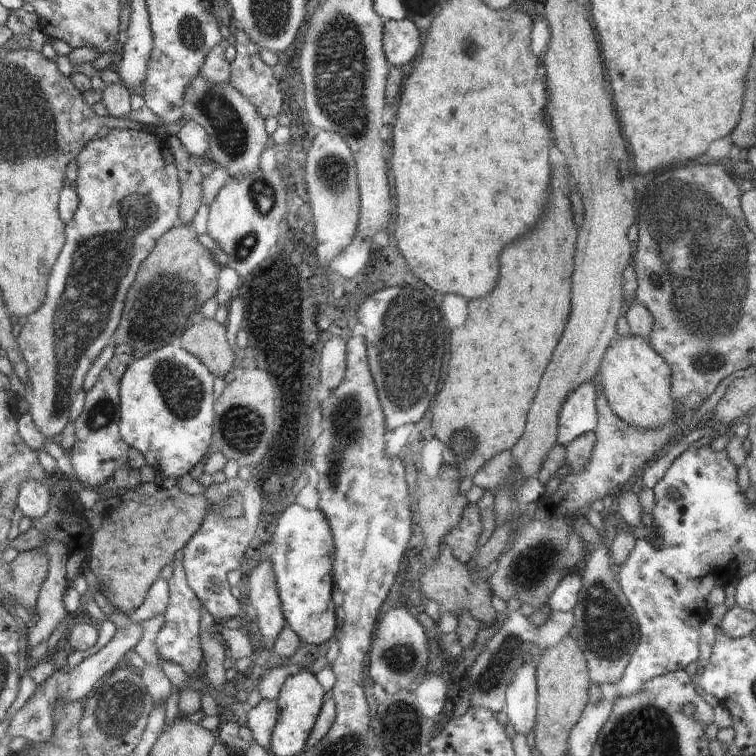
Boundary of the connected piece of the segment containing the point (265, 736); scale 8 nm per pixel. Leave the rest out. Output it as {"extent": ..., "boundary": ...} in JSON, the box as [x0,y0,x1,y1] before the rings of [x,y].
{"extent":[247,698,280,751],"boundary":[[[264,698],[255,708],[247,713],[248,727],[250,732],[252,732],[253,739],[259,746],[268,751],[271,751],[271,736],[279,718],[278,714],[280,712],[278,711],[276,700],[264,700]]]}

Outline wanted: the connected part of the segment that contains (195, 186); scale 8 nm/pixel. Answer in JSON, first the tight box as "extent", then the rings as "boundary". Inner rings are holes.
{"extent":[164,135,205,224],"boundary":[[[169,135],[164,142],[172,150],[180,180],[179,219],[183,224],[192,224],[201,206],[204,176],[200,167],[205,158],[188,154],[186,146],[176,136]]]}

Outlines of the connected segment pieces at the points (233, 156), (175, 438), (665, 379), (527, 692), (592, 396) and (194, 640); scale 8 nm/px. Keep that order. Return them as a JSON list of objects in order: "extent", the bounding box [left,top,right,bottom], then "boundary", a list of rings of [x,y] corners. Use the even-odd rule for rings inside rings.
[{"extent":[182,72,270,178],"boundary":[[[198,72],[184,90],[182,119],[184,122],[196,122],[208,132],[210,149],[207,158],[230,170],[231,178],[250,176],[260,167],[260,155],[270,145],[270,136],[265,130],[262,114],[238,92],[229,81],[212,84]]]},{"extent":[120,343,215,478],"boundary":[[[170,343],[159,350],[146,354],[128,366],[120,382],[120,437],[126,444],[138,450],[157,475],[181,478],[189,474],[209,452],[212,444],[212,426],[215,413],[213,388],[215,377],[198,358],[188,354],[179,343]]]},{"extent":[597,334,676,430],"boundary":[[[634,334],[618,336],[606,350],[597,373],[601,375],[602,392],[608,406],[629,426],[649,430],[676,421],[672,410],[675,402],[670,394],[670,368],[654,351],[648,338]]]},{"extent":[503,657,538,736],"boundary":[[[538,657],[533,658],[533,662],[524,662],[516,668],[512,682],[508,686],[506,692],[506,704],[503,710],[510,721],[510,725],[516,730],[516,734],[528,736],[530,732],[534,732],[537,718],[537,684],[536,684],[536,661]]]},{"extent":[558,382,597,446],"boundary":[[[591,382],[578,386],[562,404],[558,416],[558,443],[568,446],[578,436],[594,431],[597,426],[596,390]]]},{"extent":[154,560,203,676],"boundary":[[[175,560],[172,562],[172,566],[174,566],[174,575],[167,581],[170,597],[164,616],[165,622],[158,632],[154,644],[156,644],[156,650],[162,659],[171,660],[182,667],[187,675],[194,676],[203,659],[199,640],[201,602],[194,594],[194,590],[188,586],[186,570],[184,570],[182,562]]]}]

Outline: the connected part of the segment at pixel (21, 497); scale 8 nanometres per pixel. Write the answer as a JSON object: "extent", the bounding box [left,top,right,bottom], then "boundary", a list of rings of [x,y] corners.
{"extent":[16,478,50,521],"boundary":[[[28,478],[20,484],[20,490],[16,498],[17,507],[28,516],[30,521],[36,518],[42,518],[46,514],[46,510],[50,508],[49,486],[43,484],[40,480]]]}

